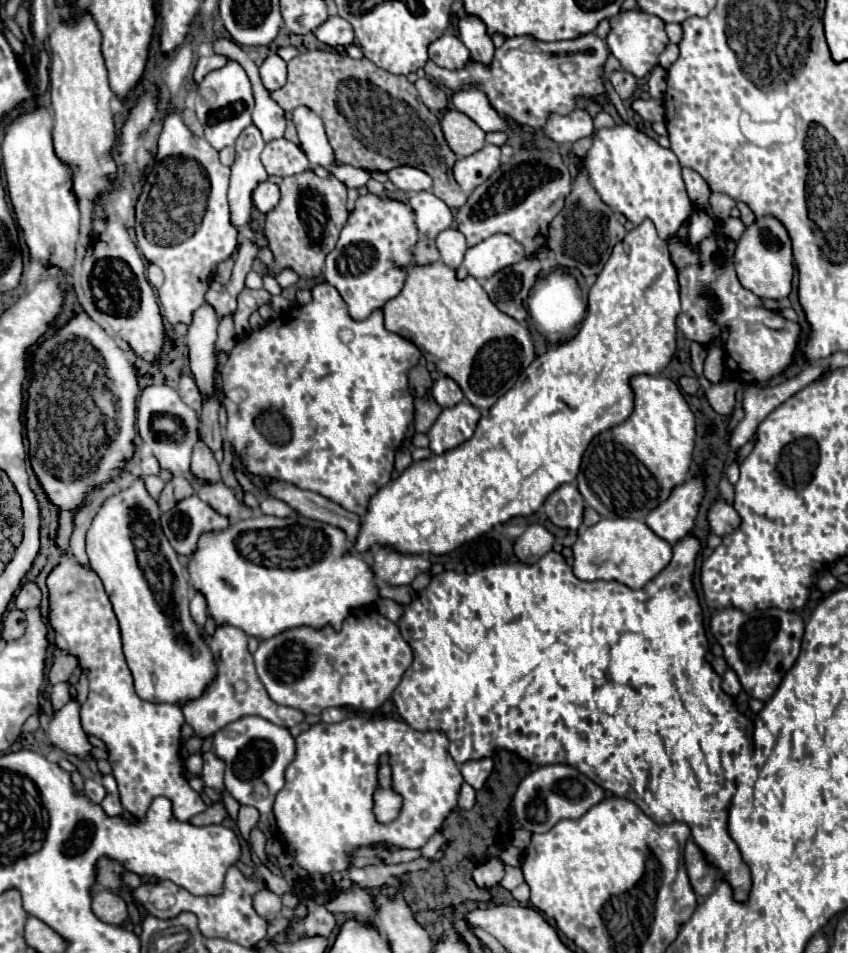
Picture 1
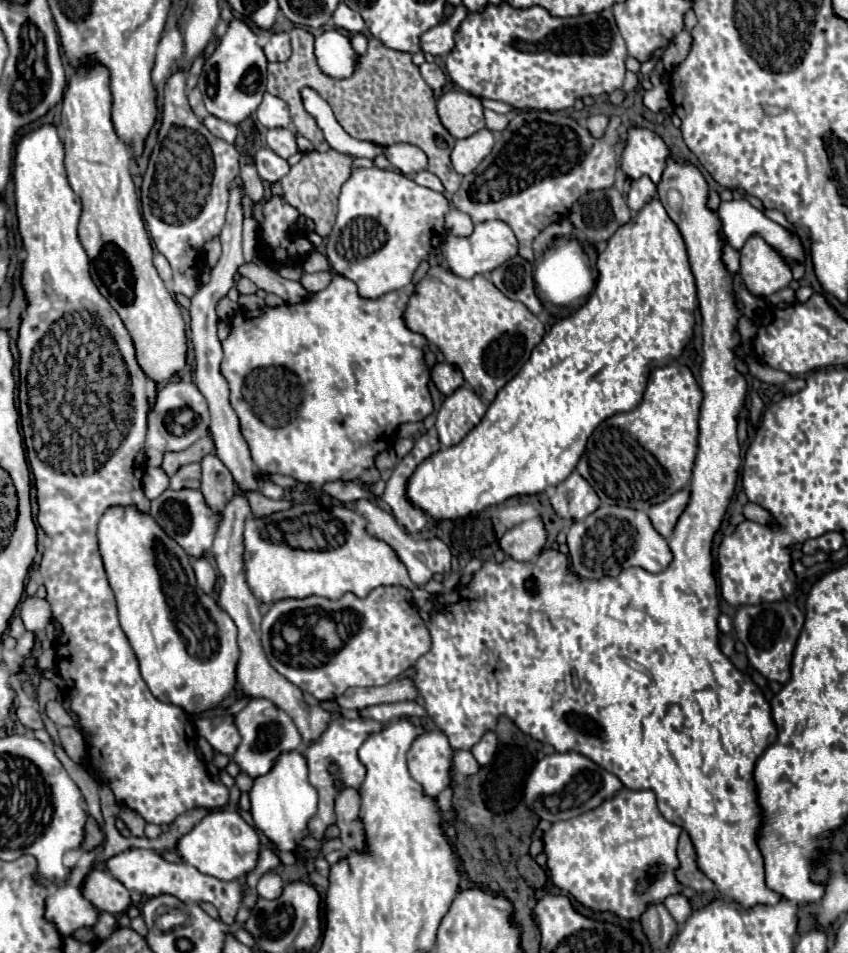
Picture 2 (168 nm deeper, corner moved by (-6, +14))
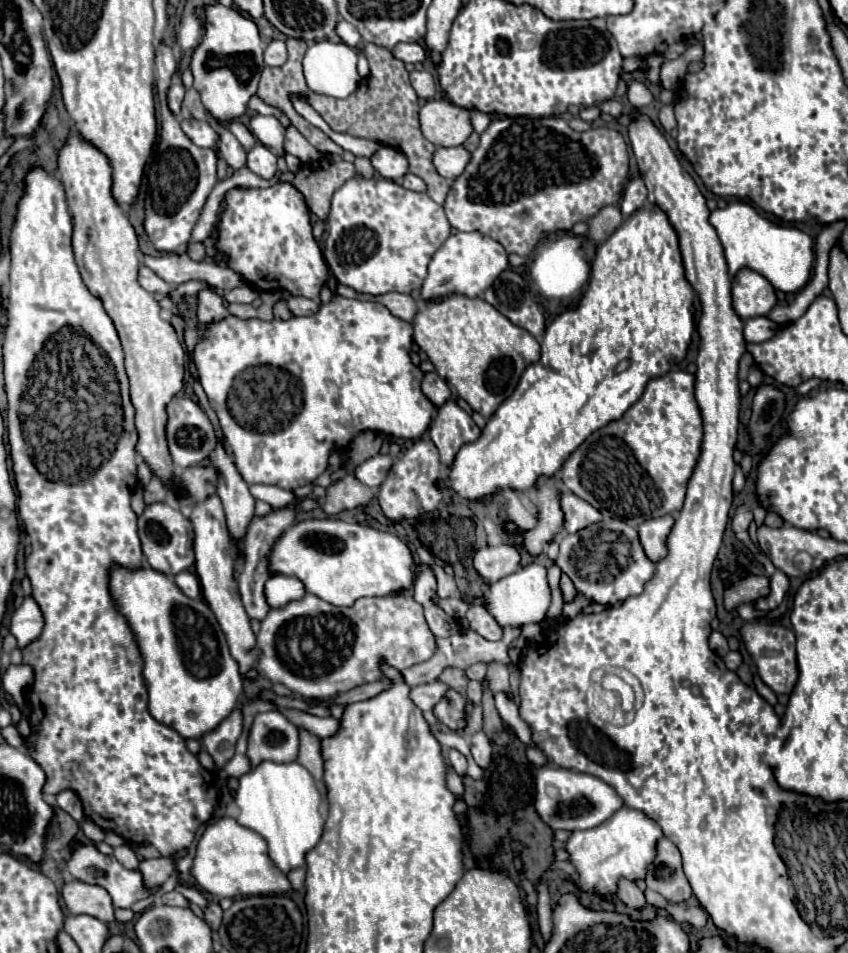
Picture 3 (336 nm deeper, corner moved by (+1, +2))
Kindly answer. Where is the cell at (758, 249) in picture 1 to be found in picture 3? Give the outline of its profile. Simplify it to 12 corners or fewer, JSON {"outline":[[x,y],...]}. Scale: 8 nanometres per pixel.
{"outline":[[744,269],[732,281],[740,319],[764,317],[776,305],[774,287]]}

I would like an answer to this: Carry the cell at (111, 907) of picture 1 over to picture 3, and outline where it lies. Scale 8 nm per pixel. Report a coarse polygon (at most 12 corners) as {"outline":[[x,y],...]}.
{"outline":[[70,881],[62,899],[70,915],[114,921],[110,895],[98,885]]}

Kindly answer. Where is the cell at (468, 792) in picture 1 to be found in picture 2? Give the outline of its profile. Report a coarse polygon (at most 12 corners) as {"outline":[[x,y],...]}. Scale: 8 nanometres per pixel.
{"outline":[[457,751],[453,757],[455,771],[471,777],[479,765],[469,751]]}

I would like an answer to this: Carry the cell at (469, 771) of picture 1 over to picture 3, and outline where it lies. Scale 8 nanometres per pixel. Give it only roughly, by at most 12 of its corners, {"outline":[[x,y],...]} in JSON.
{"outline":[[482,731],[472,737],[472,757],[486,769],[490,765],[490,743]]}

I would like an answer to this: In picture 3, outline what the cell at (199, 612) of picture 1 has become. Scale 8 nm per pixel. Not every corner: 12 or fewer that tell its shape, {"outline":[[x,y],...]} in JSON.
{"outline":[[182,571],[174,583],[190,599],[200,599],[200,583],[192,571]]}

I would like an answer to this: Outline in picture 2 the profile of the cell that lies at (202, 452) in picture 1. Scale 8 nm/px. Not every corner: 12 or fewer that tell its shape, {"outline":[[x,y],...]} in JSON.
{"outline":[[217,455],[201,459],[201,493],[223,511],[237,485]]}

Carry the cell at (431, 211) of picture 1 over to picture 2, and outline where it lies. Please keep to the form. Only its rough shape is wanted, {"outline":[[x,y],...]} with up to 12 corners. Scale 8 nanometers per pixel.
{"outline":[[429,171],[417,173],[417,185],[433,189],[437,193],[445,191],[441,183],[433,173]]}

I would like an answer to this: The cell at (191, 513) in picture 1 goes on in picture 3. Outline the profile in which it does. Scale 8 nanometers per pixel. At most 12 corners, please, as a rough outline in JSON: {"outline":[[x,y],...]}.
{"outline":[[178,507],[138,517],[142,553],[174,577],[194,565],[194,531]]}

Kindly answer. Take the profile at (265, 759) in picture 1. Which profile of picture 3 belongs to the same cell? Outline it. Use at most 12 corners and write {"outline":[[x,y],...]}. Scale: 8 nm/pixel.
{"outline":[[280,711],[258,713],[248,759],[290,763],[298,727]]}

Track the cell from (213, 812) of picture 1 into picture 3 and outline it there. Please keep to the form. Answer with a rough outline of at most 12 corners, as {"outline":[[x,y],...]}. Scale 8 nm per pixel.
{"outline":[[172,859],[140,863],[146,889],[158,889],[172,873]]}

